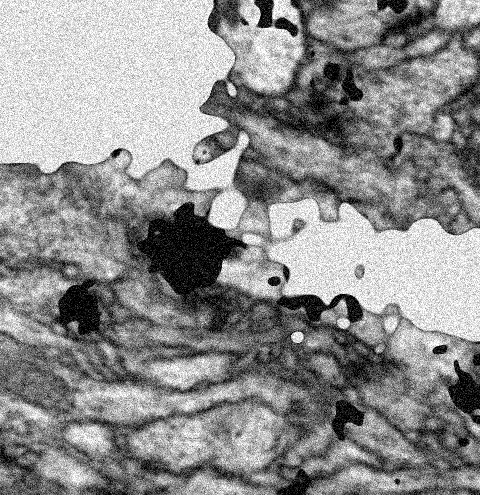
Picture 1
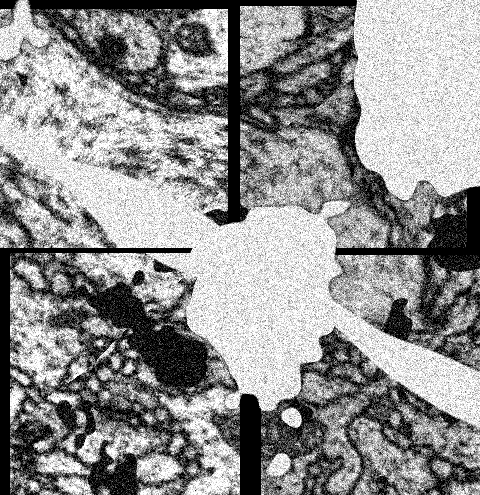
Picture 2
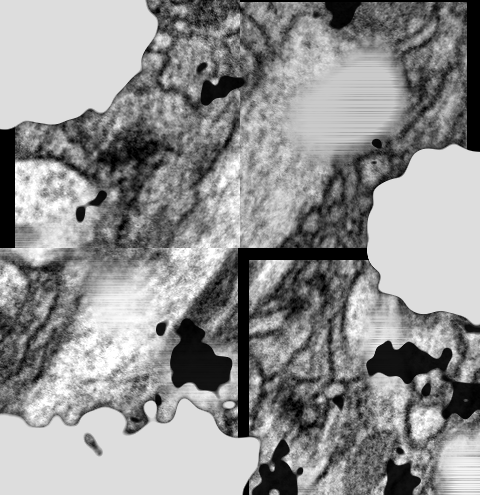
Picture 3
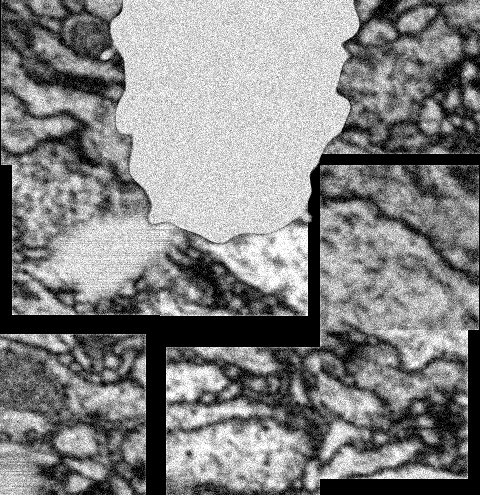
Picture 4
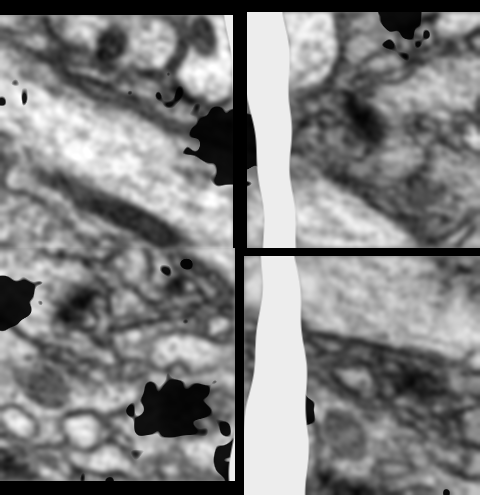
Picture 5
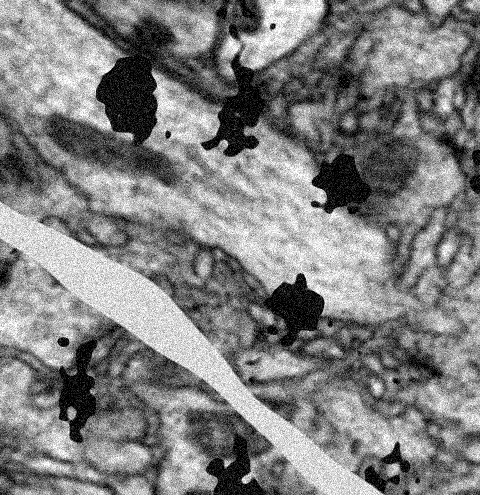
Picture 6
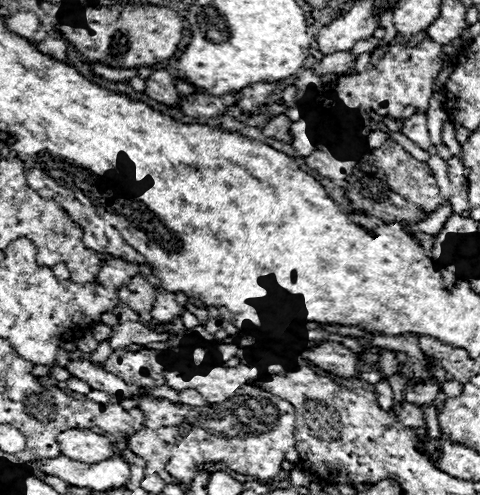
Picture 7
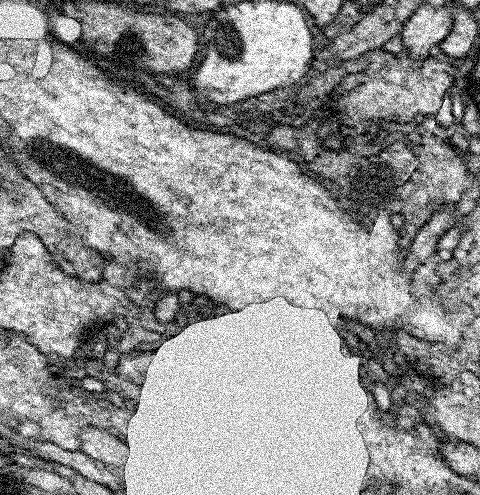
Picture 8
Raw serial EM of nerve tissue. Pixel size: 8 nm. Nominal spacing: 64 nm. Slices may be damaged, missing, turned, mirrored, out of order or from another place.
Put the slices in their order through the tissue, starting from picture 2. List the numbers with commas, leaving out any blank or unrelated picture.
2, 6, 8, 7, 5, 3, 1, 4

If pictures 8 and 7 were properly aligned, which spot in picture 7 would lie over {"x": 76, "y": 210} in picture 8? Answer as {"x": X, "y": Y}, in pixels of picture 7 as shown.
{"x": 73, "y": 213}

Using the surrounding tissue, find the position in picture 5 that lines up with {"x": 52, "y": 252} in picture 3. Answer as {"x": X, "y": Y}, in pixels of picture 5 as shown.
{"x": 194, "y": 85}

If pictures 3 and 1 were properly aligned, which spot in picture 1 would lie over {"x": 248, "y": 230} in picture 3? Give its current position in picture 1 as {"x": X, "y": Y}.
{"x": 257, "y": 256}

